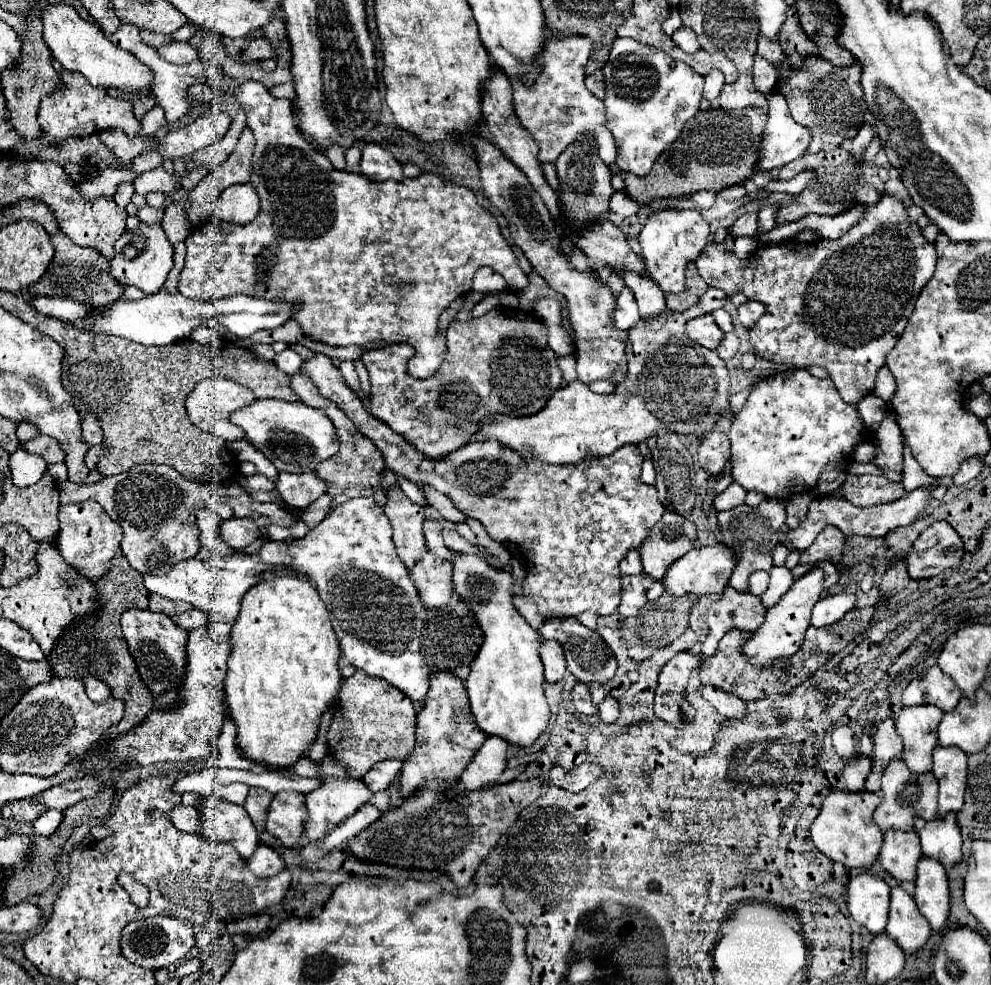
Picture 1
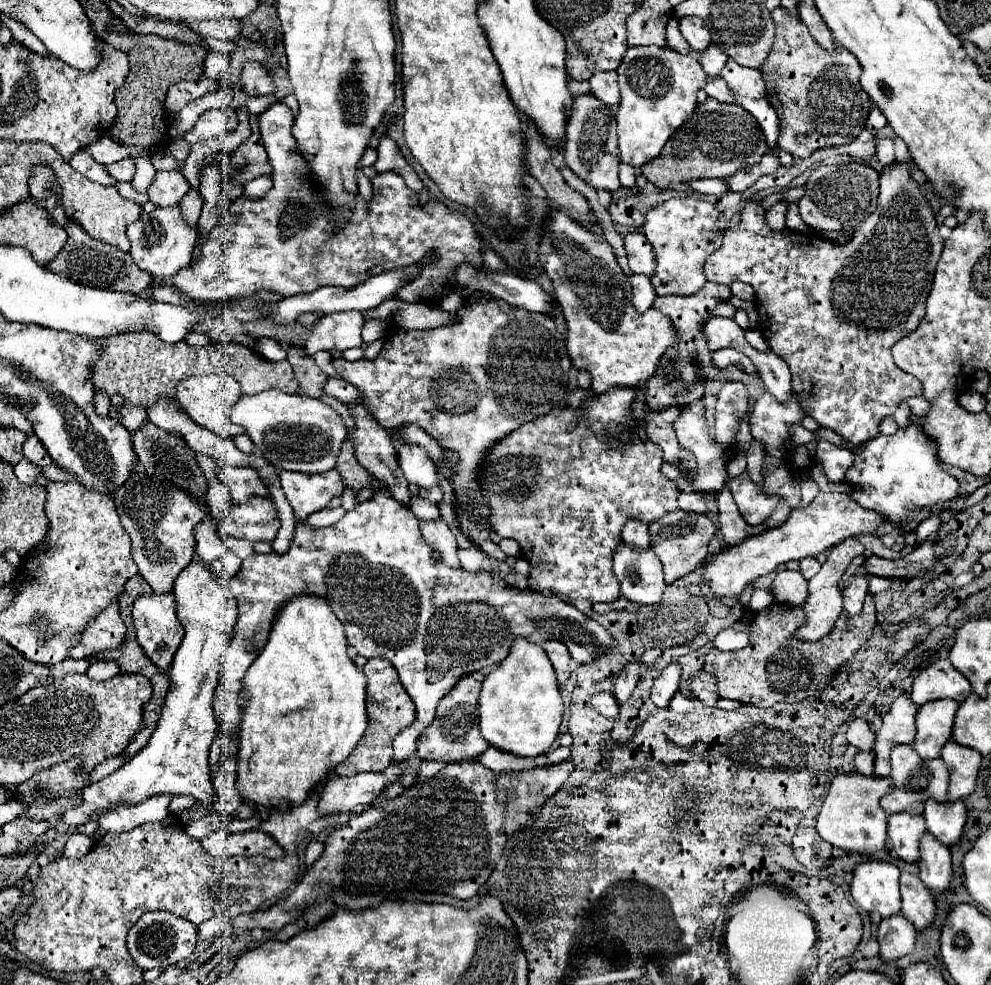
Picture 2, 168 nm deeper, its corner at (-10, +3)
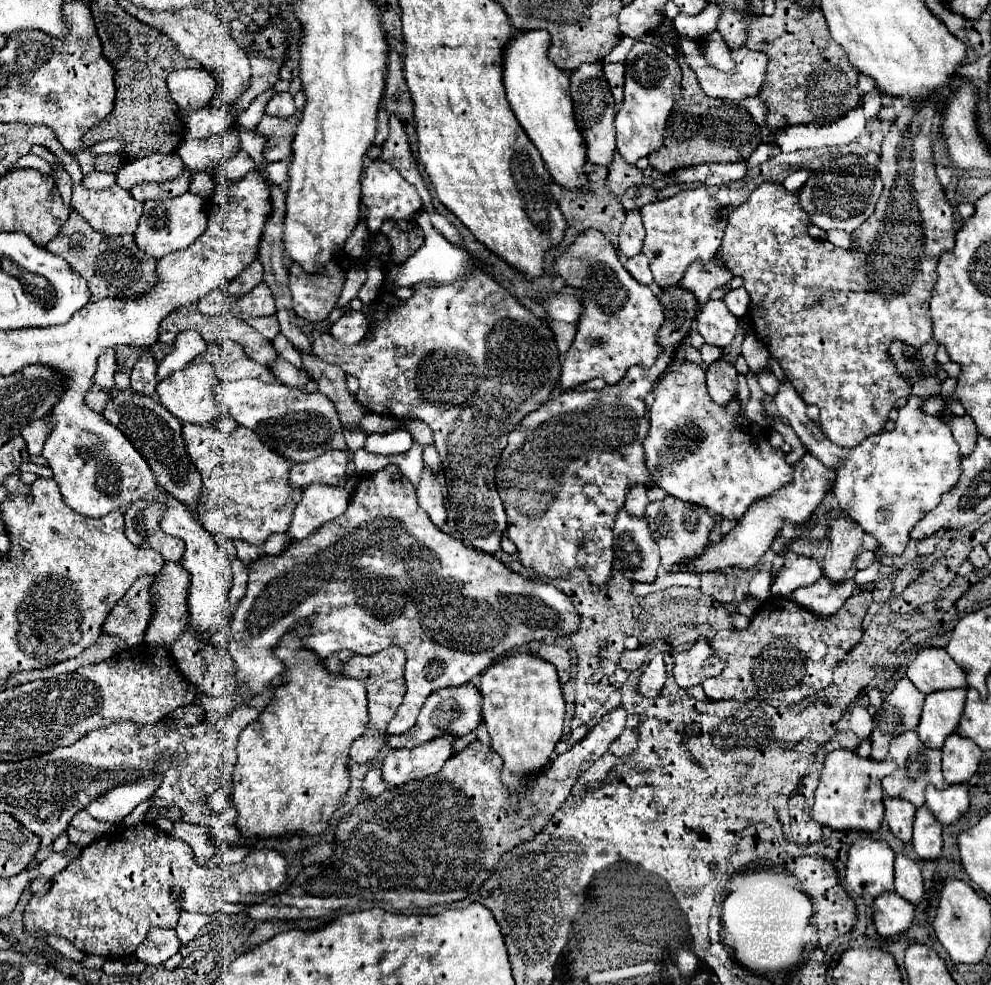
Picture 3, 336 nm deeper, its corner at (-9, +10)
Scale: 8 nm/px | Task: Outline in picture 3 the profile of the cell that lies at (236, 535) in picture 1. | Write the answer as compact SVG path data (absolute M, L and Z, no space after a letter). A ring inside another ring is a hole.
M185 423L183 441L203 481L197 519L211 535L221 535L231 541L243 539L255 547L263 547L269 535L287 531L293 509L303 493L303 489L291 487L289 471L293 463L289 459L267 449L255 431L243 427L237 427L233 433L223 433L213 429L213 425Z

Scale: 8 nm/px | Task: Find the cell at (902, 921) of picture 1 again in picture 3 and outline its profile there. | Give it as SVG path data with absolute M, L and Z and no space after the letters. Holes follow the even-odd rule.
M907 855L895 857L895 891L911 903L919 903L925 893L921 869Z

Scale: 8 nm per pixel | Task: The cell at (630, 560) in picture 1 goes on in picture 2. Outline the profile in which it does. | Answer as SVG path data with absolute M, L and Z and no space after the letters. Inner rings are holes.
M630 520L622 528L622 540L630 546L636 546L636 550L648 550L650 538L648 538L648 526L644 526L638 520Z

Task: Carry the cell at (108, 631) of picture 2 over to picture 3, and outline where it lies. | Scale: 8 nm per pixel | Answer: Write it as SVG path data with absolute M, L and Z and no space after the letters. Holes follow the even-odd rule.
M139 577L139 581L127 591L127 595L109 613L103 631L119 635L127 647L137 647L143 643L143 633L153 615L153 579Z

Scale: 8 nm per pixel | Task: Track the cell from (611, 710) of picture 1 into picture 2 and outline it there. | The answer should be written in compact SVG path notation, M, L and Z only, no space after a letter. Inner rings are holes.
M630 662L628 666L624 666L620 676L616 678L616 688L614 688L614 696L616 696L618 704L624 704L630 698L638 678L640 678L640 664L638 662Z

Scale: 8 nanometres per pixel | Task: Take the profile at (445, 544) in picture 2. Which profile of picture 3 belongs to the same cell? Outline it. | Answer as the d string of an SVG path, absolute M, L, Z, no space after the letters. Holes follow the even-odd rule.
M427 467L423 469L423 475L421 475L421 481L417 487L417 499L419 499L419 507L429 515L429 519L435 525L441 527L447 521L443 489L441 489L437 477Z

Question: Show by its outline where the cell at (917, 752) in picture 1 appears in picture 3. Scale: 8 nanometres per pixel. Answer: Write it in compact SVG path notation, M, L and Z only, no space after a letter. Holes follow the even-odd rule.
M945 689L929 693L923 705L921 721L917 727L919 739L931 747L941 749L947 735L955 731L959 725L959 717L963 713L967 689Z

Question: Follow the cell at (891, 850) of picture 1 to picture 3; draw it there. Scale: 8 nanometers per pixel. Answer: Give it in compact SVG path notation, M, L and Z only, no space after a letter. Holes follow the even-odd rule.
M885 797L885 819L893 835L897 835L901 841L909 843L911 841L911 825L915 819L917 807L909 803L907 799L899 797Z

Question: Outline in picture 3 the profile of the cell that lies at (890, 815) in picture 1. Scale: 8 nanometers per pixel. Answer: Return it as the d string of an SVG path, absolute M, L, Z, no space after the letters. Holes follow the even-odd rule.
M907 731L897 735L891 741L891 757L897 763L897 771L883 779L883 791L891 797L903 797L911 801L915 807L921 807L925 803L925 787L933 783L937 789L945 787L943 775L941 775L941 751L925 747L915 731Z

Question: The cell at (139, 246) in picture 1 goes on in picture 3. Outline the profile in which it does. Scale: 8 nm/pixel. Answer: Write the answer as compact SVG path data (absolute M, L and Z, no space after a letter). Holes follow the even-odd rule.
M183 193L179 197L171 199L157 199L157 201L145 201L143 203L143 215L139 219L139 227L135 231L135 243L141 251L145 251L151 257L165 257L173 251L181 251L189 247L203 231L207 229L207 213L203 209L203 199L193 193Z

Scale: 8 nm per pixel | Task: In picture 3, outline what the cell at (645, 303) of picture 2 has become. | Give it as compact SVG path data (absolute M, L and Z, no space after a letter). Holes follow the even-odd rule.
M643 253L625 259L625 269L627 269L639 283L643 283L643 285L651 285L651 283L653 283L653 275L651 275L647 257L645 257Z

